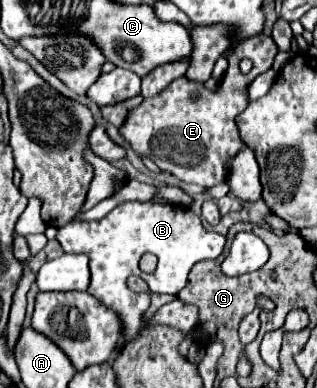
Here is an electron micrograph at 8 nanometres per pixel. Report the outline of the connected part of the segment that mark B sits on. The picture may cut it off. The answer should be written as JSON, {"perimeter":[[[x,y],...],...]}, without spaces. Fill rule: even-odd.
{"perimeter":[[[128,201],[128,203],[120,203],[118,207],[114,207],[106,217],[98,219],[98,221],[88,221],[88,223],[68,223],[62,229],[58,229],[58,237],[56,237],[62,245],[62,249],[66,253],[82,253],[90,259],[90,287],[88,293],[92,297],[96,297],[102,305],[106,305],[108,309],[112,309],[120,323],[120,347],[116,351],[122,351],[130,341],[134,341],[140,335],[142,329],[142,315],[150,305],[150,295],[148,293],[134,293],[126,287],[126,279],[130,275],[138,275],[142,277],[152,293],[170,293],[170,295],[178,295],[180,289],[186,285],[186,277],[188,271],[192,269],[194,263],[198,261],[206,261],[206,259],[216,259],[220,257],[226,237],[210,231],[204,227],[202,219],[190,209],[190,207],[180,207],[180,205],[156,205],[156,203],[138,203],[138,201]],[[144,253],[154,253],[158,257],[158,267],[152,275],[142,273],[138,267],[138,261]]]}

